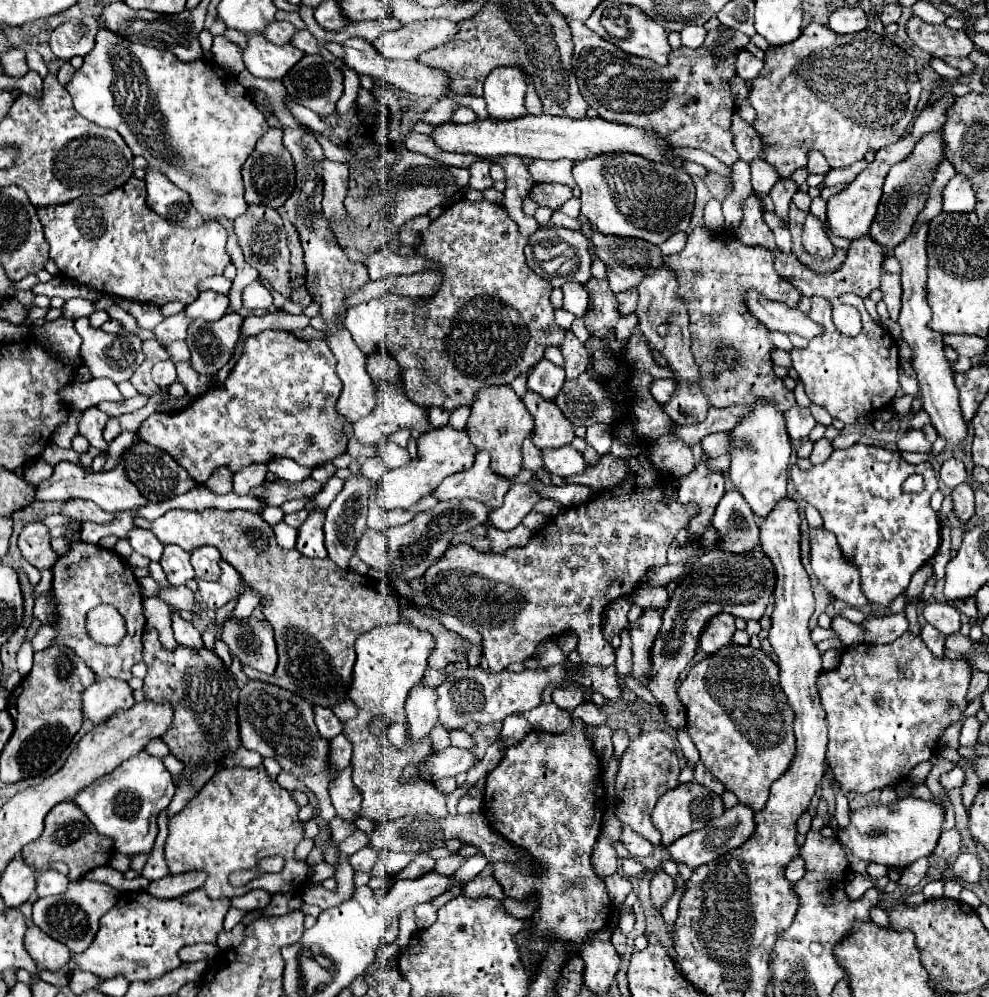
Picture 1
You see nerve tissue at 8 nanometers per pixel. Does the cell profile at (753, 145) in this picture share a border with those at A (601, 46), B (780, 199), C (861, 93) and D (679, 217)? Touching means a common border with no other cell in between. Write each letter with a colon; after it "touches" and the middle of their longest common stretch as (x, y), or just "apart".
A: touches (733, 137)
B: apart
C: touches (761, 140)
D: apart

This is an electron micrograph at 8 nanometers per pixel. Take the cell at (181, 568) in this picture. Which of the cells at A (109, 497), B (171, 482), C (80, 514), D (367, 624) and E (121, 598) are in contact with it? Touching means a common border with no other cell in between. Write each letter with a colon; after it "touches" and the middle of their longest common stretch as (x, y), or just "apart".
A: apart
B: apart
C: apart
D: touches (179, 546)
E: apart

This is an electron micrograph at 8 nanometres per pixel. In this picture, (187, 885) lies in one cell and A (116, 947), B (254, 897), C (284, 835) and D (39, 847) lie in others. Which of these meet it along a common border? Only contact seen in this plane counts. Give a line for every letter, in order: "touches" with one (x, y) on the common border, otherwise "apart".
A: touches (173, 897)
B: apart
C: touches (193, 870)
D: apart

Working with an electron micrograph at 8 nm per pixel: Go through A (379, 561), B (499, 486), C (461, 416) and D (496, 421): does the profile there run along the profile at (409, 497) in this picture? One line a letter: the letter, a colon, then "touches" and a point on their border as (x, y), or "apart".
A: apart
B: touches (456, 472)
C: touches (455, 427)
D: touches (471, 439)

